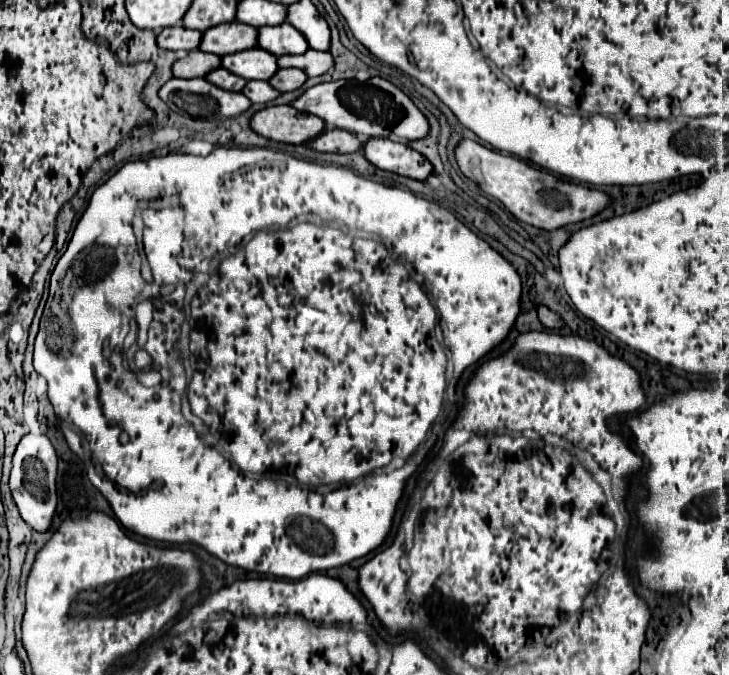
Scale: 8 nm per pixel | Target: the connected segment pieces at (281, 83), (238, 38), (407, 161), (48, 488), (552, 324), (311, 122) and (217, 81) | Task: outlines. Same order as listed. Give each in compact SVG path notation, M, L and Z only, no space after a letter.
M279 69L279 71L271 77L269 85L275 87L277 91L285 93L285 91L295 91L295 89L299 89L299 87L305 83L305 79L307 79L307 75L305 75L303 71L299 71L299 69Z
M231 21L219 27L209 27L203 33L199 49L223 57L227 53L251 49L255 45L257 45L257 29L239 21Z
M373 137L363 145L363 155L369 159L371 165L383 171L391 171L411 179L427 179L433 171L431 163L411 147L403 143L395 143L391 139Z
M27 433L21 437L17 451L13 455L13 467L9 477L9 487L13 493L13 499L19 507L21 517L25 523L37 531L47 531L57 507L57 489L55 489L55 477L57 477L57 455L47 439L47 435L41 433Z
M537 305L537 313L539 313L539 321L547 327L547 329L561 329L563 321L545 305Z
M273 105L257 111L251 121L251 129L271 141L279 143L305 143L317 137L325 123L311 113L299 113L291 105Z
M223 67L213 69L205 79L211 81L213 85L221 87L221 89L227 89L227 91L241 91L241 89L245 87L245 83L247 83L245 79L241 79L241 77L233 75L233 73L229 73L229 71L225 71Z

